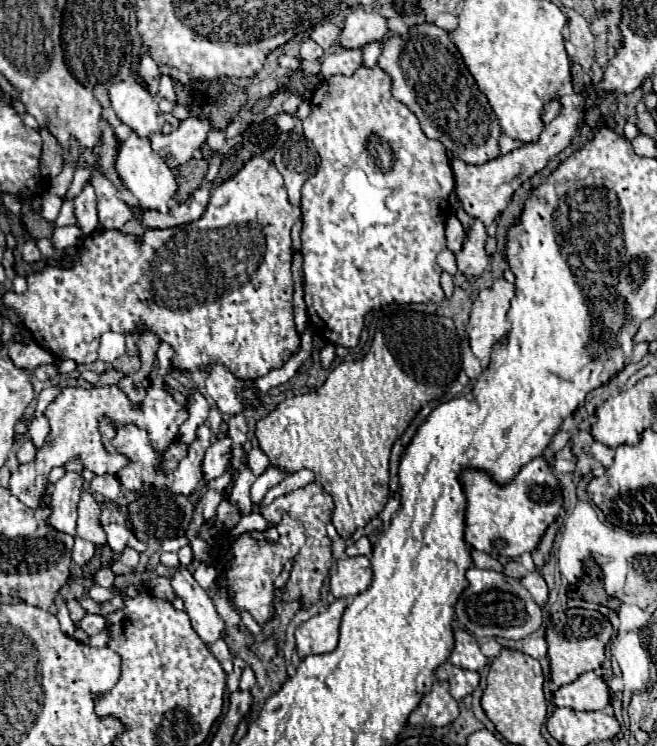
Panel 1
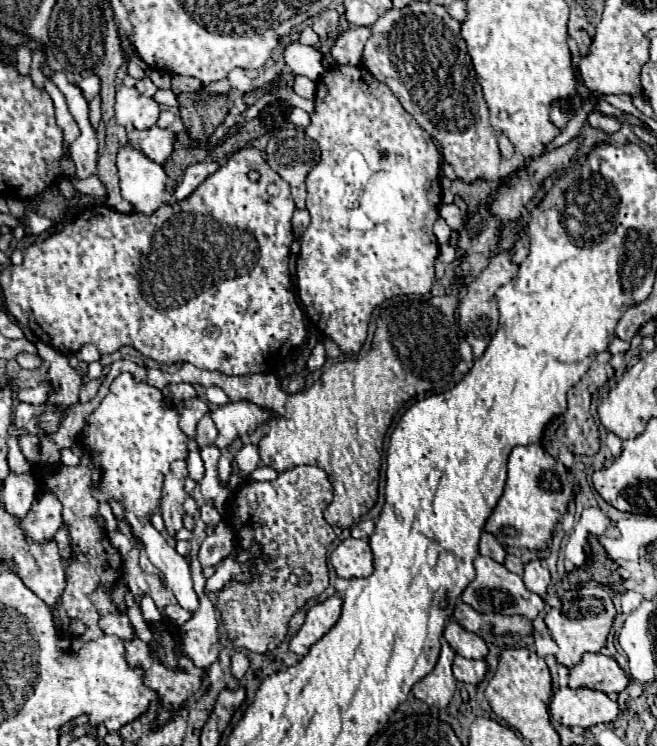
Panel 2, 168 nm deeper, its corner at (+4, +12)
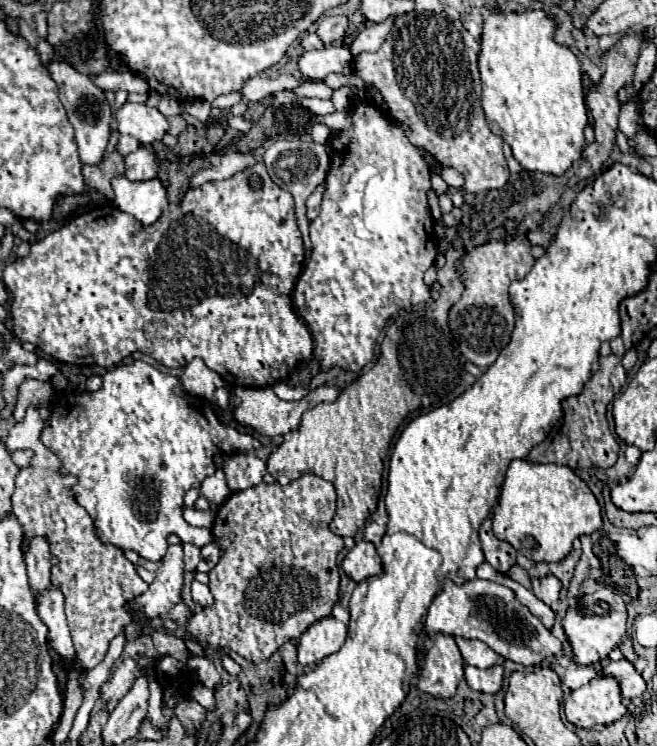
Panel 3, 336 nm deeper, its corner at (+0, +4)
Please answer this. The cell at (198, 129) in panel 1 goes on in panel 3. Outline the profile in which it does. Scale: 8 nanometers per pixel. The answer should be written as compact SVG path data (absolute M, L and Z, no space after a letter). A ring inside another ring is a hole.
M138 146L138 150L130 152L126 158L126 178L128 180L150 180L158 176L156 152L146 146Z

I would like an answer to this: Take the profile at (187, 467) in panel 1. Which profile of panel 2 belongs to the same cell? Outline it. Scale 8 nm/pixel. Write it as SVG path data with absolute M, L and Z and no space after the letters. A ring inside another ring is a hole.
M176 460L176 464L172 464L172 472L166 476L164 480L164 490L162 490L162 518L166 524L166 530L170 534L170 538L176 536L178 530L182 530L182 504L186 500L186 492L184 492L184 478L188 476L186 470L186 462L184 460Z

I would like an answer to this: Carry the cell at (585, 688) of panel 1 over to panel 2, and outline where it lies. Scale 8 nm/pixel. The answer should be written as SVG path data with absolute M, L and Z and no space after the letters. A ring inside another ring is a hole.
M586 654L578 666L570 670L570 688L596 688L606 694L622 692L628 686L630 678L618 666L612 656L606 654Z

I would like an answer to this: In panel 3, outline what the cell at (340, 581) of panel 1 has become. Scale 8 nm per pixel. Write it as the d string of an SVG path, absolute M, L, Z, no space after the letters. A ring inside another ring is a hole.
M360 540L342 560L342 570L354 580L362 582L366 578L372 578L382 572L382 562L380 556L374 548L372 542Z

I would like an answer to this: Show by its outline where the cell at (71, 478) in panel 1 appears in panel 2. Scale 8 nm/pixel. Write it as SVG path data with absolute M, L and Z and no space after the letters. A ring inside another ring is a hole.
M38 494L30 514L20 524L28 542L42 544L52 540L56 530L62 526L60 502L52 494Z

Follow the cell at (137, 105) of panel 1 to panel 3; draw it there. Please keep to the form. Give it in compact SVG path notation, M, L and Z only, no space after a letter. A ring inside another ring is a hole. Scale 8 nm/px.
M126 102L122 108L116 110L116 118L118 132L136 138L144 146L162 140L164 134L168 132L166 118L158 112L158 108L146 104Z

